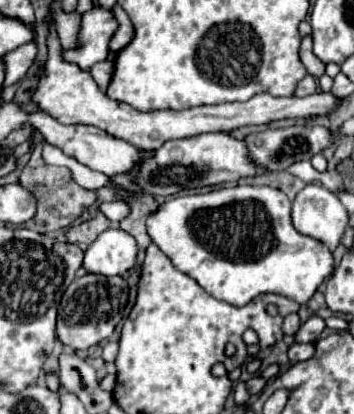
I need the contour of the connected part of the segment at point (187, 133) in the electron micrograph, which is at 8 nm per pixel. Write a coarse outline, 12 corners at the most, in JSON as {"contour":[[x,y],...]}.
{"contour":[[52,27],[32,103],[142,149],[208,131],[328,115],[338,97],[140,113],[62,59]]}

